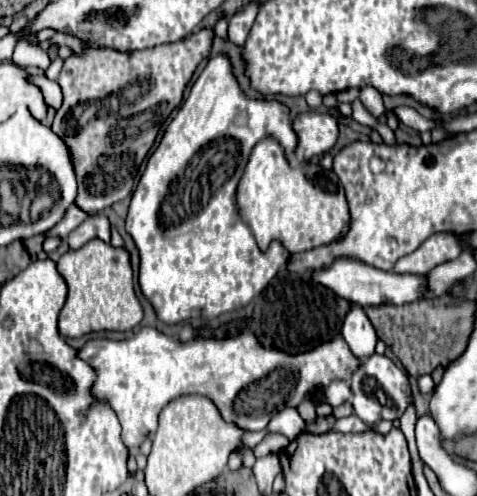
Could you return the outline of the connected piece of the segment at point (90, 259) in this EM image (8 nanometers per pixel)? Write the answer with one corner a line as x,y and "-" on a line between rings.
93,238
79,250
65,252
57,262
59,274
67,282
67,302
59,312
59,332
65,338
79,338
95,330
127,332
143,318
143,308
133,290
133,270
129,252

